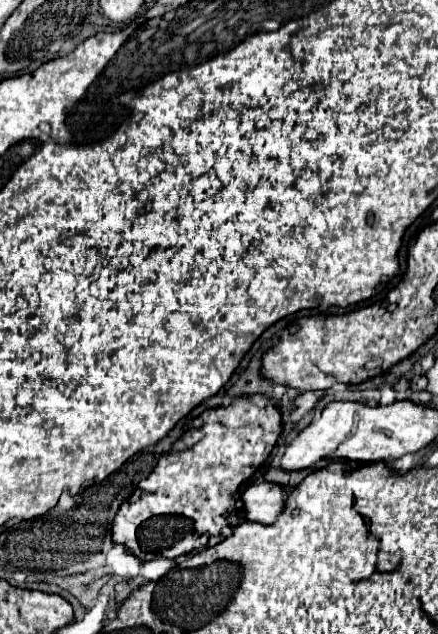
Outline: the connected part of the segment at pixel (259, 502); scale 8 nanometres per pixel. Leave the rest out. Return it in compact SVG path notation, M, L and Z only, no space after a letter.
M256 481L250 483L240 495L244 517L254 523L272 525L284 509L286 493L288 489L276 483L266 483L266 481L262 481L260 485Z

